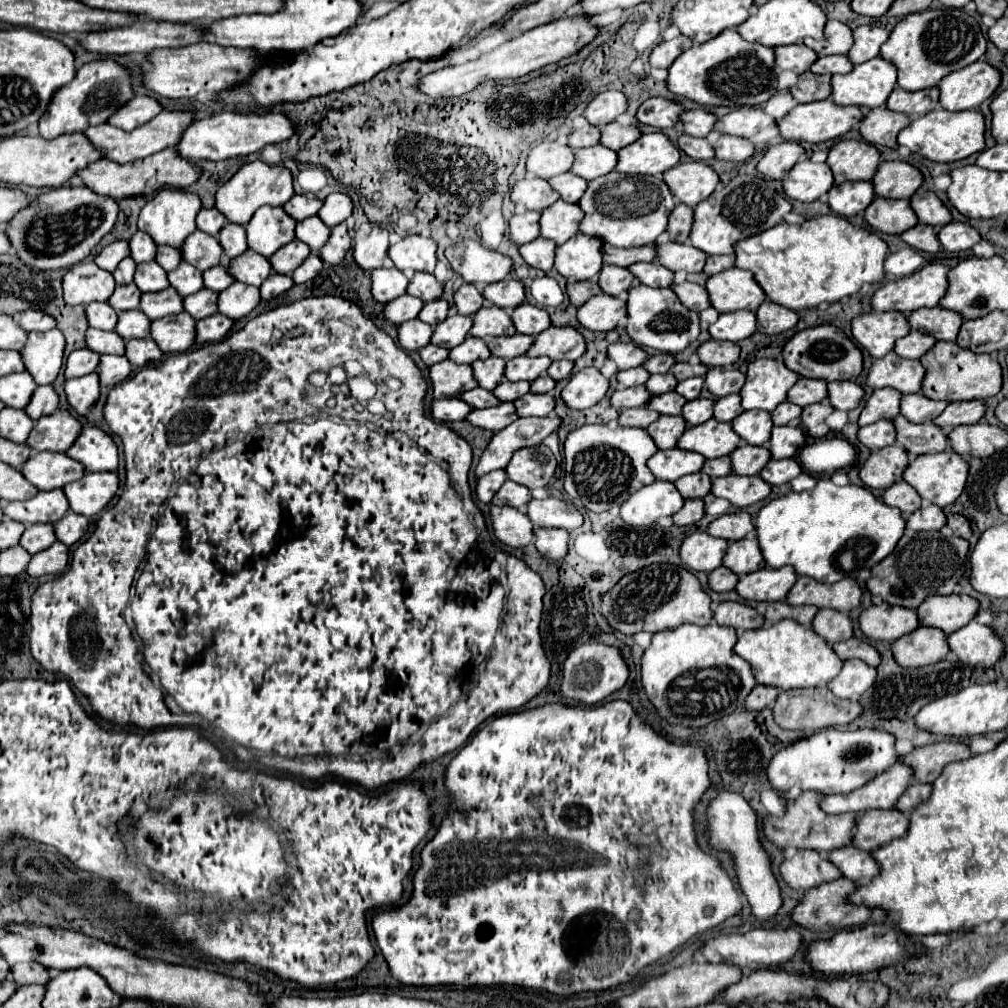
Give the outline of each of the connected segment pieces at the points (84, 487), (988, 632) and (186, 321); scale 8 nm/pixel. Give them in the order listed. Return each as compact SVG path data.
M85 473L83 479L65 485L63 491L75 513L93 517L99 513L119 489L117 473Z
M977 621L951 633L949 645L961 661L973 667L991 667L1005 655L1005 643L995 629Z
M187 313L169 315L153 321L151 337L157 341L163 353L183 353L195 345L197 321Z

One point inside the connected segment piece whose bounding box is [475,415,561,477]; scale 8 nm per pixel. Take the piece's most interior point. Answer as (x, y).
(528, 431)

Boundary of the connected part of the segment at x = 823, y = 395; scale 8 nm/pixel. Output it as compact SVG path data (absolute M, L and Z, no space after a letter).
M801 377L791 389L789 389L789 397L787 401L807 407L811 403L821 403L825 401L829 395L827 391L827 381L825 379L805 379Z

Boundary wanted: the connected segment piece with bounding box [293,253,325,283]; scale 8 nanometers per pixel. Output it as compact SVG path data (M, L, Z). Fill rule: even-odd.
M311 253L311 255L303 261L303 265L297 267L297 271L293 273L293 281L295 281L295 283L305 283L305 281L313 279L323 267L325 267L323 259L321 259L317 253Z

